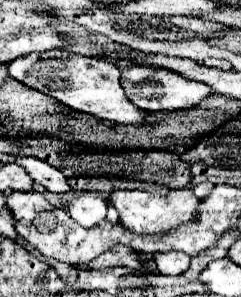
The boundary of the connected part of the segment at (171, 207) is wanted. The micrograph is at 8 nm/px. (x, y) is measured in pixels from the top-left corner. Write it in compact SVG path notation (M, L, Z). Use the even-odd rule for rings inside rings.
M114 190L110 192L110 204L120 214L120 224L136 234L164 234L176 230L180 224L196 222L196 208L200 200L192 190L170 190L166 196L148 194L144 190Z

